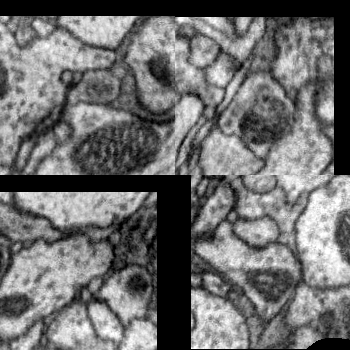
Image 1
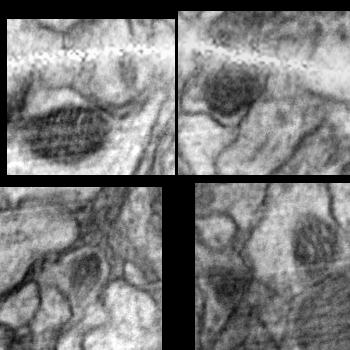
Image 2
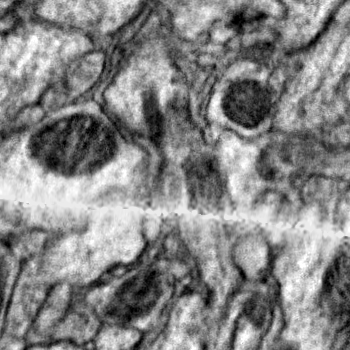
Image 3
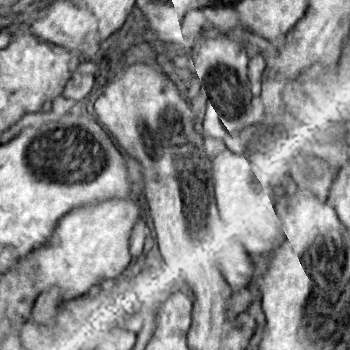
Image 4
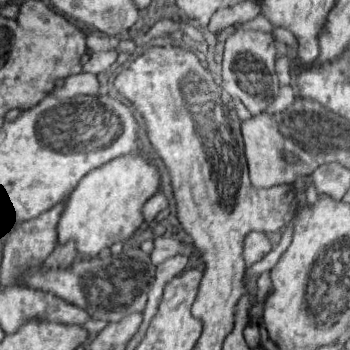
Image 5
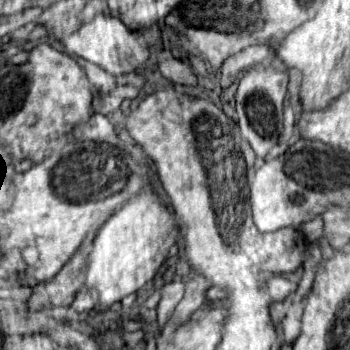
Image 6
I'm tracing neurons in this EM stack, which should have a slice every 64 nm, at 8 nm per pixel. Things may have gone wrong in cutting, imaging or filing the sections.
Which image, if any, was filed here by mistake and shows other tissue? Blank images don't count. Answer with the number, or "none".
none

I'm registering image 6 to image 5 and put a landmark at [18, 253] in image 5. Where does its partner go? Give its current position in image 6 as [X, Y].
[42, 304]

